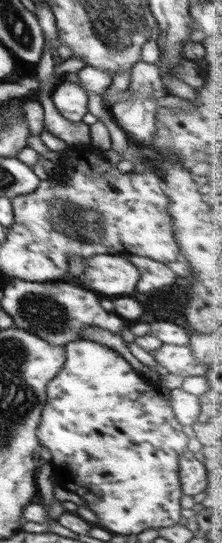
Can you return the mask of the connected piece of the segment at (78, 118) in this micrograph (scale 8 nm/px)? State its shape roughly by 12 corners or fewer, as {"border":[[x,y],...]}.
{"border":[[64,81],[51,93],[58,112],[70,122],[88,114],[89,96]]}

